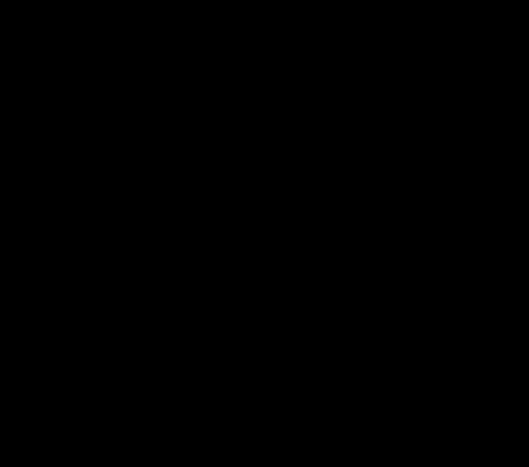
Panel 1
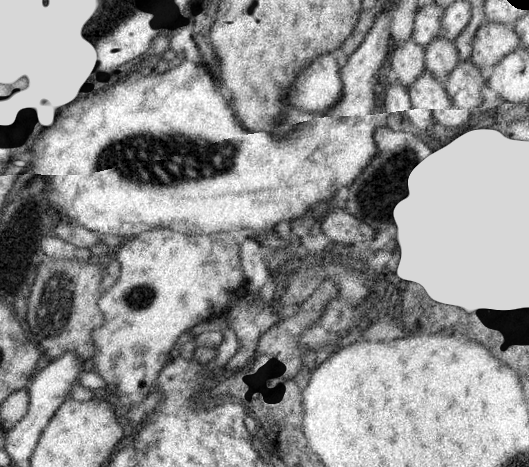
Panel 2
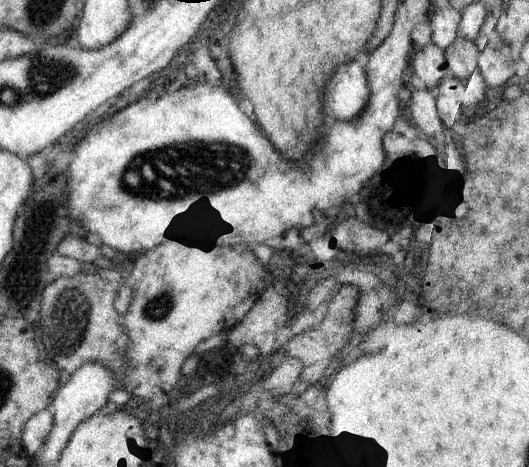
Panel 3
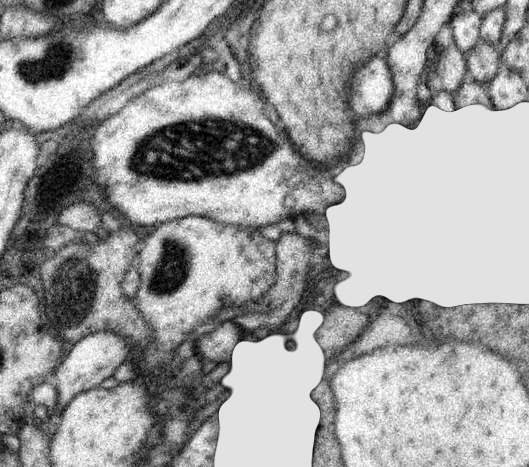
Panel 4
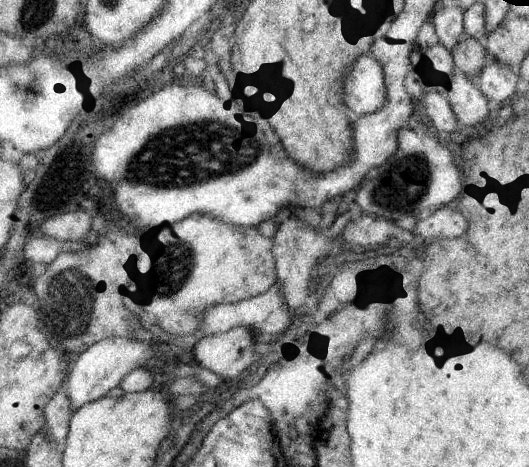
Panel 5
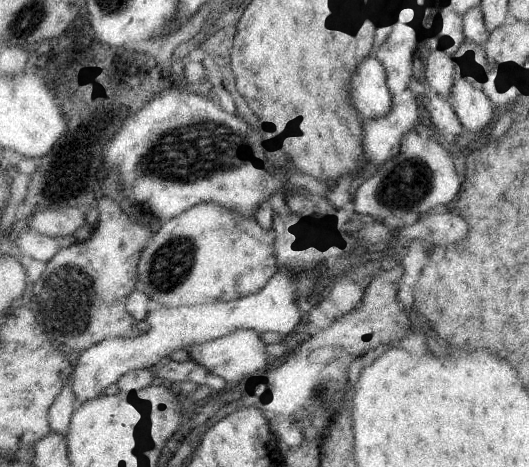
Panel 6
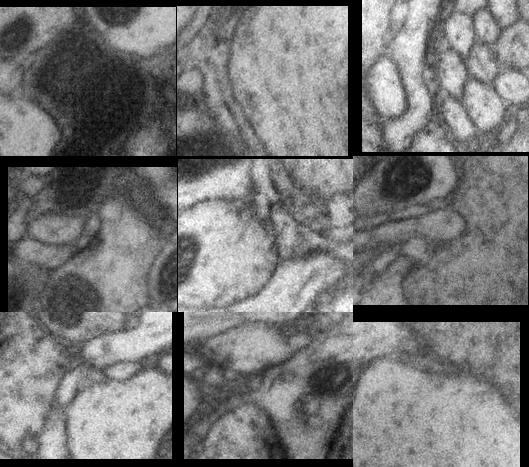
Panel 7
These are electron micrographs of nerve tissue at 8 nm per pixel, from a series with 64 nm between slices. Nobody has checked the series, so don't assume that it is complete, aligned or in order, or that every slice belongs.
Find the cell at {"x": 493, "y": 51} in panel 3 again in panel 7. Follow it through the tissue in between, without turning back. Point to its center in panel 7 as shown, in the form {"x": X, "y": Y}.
{"x": 511, "y": 85}

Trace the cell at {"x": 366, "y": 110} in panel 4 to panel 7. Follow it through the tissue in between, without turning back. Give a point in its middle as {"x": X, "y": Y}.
{"x": 384, "y": 86}

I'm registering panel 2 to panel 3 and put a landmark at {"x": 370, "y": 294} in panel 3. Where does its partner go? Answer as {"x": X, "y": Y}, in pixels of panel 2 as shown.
{"x": 357, "y": 290}

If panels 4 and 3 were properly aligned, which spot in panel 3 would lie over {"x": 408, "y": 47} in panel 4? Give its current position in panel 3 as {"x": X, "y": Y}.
{"x": 388, "y": 53}

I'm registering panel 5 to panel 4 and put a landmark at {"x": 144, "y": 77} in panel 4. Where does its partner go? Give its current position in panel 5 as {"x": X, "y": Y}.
{"x": 130, "y": 87}

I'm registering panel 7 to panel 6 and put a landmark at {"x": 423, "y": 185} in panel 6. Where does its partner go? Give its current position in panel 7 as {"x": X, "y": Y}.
{"x": 422, "y": 178}

